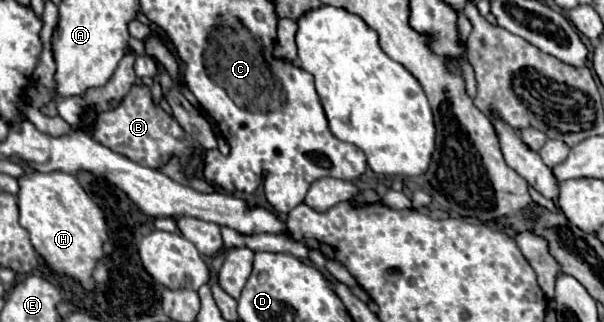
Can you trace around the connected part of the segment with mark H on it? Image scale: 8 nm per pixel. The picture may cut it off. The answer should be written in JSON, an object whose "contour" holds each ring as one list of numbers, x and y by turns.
{"contour":[[30,172,18,178,18,184,20,226,28,230,34,250,54,272,78,282,86,294,94,292,96,282,92,274,96,264,104,262,104,242,108,242,108,220,104,218,104,210,88,198,74,174]]}

